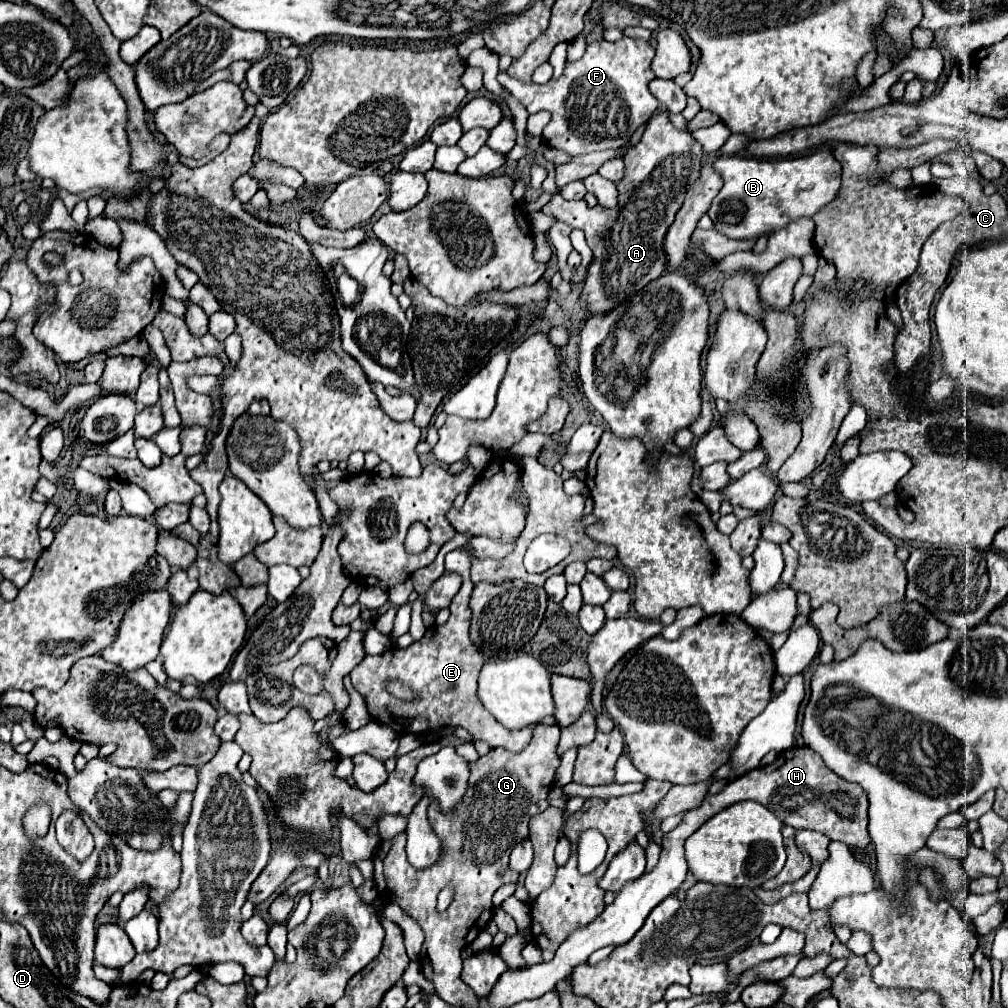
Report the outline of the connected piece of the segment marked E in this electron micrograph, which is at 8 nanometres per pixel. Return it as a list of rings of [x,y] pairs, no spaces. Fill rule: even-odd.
[[[473,537],[469,539],[463,547],[447,553],[445,557],[445,571],[459,571],[459,575],[463,575],[463,585],[459,589],[459,593],[453,597],[449,607],[461,607],[461,611],[453,611],[451,609],[451,617],[447,621],[447,631],[443,627],[429,627],[423,635],[421,641],[415,641],[411,647],[407,649],[389,649],[383,655],[367,655],[351,673],[351,685],[355,687],[355,691],[361,693],[361,697],[365,699],[367,711],[371,715],[373,721],[377,723],[385,723],[395,731],[395,721],[397,725],[401,725],[399,719],[403,721],[415,721],[421,719],[427,725],[403,725],[403,729],[407,729],[405,733],[413,733],[413,735],[425,735],[429,733],[429,729],[441,729],[447,725],[457,725],[467,729],[473,735],[473,741],[481,740],[487,742],[491,747],[505,747],[509,751],[521,751],[533,733],[533,727],[523,727],[523,729],[507,729],[503,727],[497,719],[493,719],[493,715],[489,715],[481,703],[477,703],[475,691],[477,691],[477,671],[481,669],[481,663],[485,663],[485,657],[481,651],[477,651],[477,647],[473,645],[473,641],[469,639],[469,621],[471,621],[471,611],[469,611],[469,599],[473,593],[473,581],[469,575],[471,569],[471,557],[477,559],[485,559],[485,557],[505,557],[515,543],[493,543],[485,537]],[[389,677],[397,677],[401,681],[405,681],[417,695],[419,701],[417,703],[401,703],[395,697],[391,697],[385,689],[383,689],[383,681]]]

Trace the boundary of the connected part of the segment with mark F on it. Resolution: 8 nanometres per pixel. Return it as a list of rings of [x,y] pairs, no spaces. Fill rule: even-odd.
[[[623,37],[615,43],[605,39],[589,43],[579,61],[567,61],[561,77],[545,85],[523,83],[499,71],[497,81],[515,95],[529,113],[549,111],[551,121],[543,129],[543,141],[549,147],[563,149],[571,157],[603,149],[619,149],[629,143],[639,125],[647,123],[659,107],[655,95],[649,91],[649,81],[655,79],[651,61],[655,47],[643,39]]]

